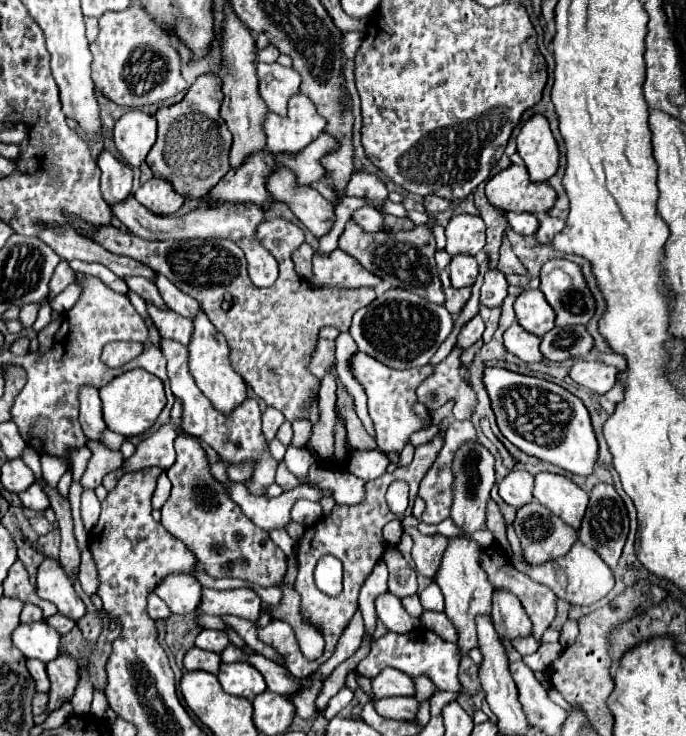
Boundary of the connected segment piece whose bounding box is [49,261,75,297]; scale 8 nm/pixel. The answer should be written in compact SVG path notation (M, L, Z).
M61 261L53 273L53 279L51 279L51 285L49 285L49 293L51 297L55 297L57 293L61 293L67 285L71 285L75 281L73 277L73 269L69 267L69 261Z

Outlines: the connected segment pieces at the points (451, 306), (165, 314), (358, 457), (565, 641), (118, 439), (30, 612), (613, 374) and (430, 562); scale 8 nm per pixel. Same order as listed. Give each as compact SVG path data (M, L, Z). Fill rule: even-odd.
M447 287L445 289L445 307L451 315L457 315L459 309L463 309L463 305L467 303L471 295L471 287L461 287L461 289L455 289L455 287Z
M147 305L147 311L149 311L149 315L151 315L151 319L153 319L153 323L159 329L163 339L173 339L173 341L179 341L181 345L191 343L193 321L187 321L185 317L179 317L175 311L155 309L153 305Z
M375 449L375 451L357 451L357 453L353 453L349 457L347 469L363 481L371 481L371 479L381 477L385 473L387 465L389 465L389 459Z
M567 619L567 621L565 621L565 625L563 625L563 629L561 629L559 643L561 643L563 647L569 647L569 645L575 641L575 637L577 637L577 621Z
M105 429L103 431L103 445L105 447L109 447L109 449L119 449L121 447L121 443L125 441L125 437L123 435L119 435L119 433L115 433L115 431L111 431L111 429Z
M25 605L21 611L21 623L31 623L31 621L39 621L43 617L41 609L37 605Z
M577 361L571 367L569 375L575 383L595 391L597 395L603 395L613 387L617 379L617 369L601 361Z
M407 528L404 532L412 536L414 543L411 557L417 571L427 577L435 577L435 569L439 567L439 555L443 555L443 549L447 547L447 537L423 535L416 528Z

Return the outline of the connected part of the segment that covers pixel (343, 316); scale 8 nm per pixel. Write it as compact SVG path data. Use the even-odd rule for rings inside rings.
M67 217L67 221L71 221L71 225L87 231L87 237L91 237L93 241L97 241L99 245L103 245L107 251L115 253L115 255L127 255L131 259L137 259L143 265L149 265L151 269L155 269L157 273L165 275L173 285L177 285L183 293L191 295L193 299L197 299L203 305L205 315L209 317L209 321L215 325L217 331L221 331L227 339L227 345L231 349L231 365L233 369L245 379L245 383L255 391L255 395L259 399L263 399L267 405L279 409L287 421L293 421L297 417L309 417L311 423L317 421L317 405L311 405L309 409L303 409L309 403L309 393L317 391L317 379L307 371L307 363L309 357L315 349L315 341L317 335L323 327L335 327L339 331L349 331L351 327L351 319L355 315L355 311L359 311L361 307L369 305L371 301L375 301L377 293L371 287L359 287L359 289L317 289L313 285L307 285L305 279L301 279L295 273L295 265L293 265L293 251L299 249L301 243L305 243L305 235L303 231L281 219L281 217L273 217L273 219L265 219L257 225L257 239L259 243L277 259L279 263L279 277L271 287L255 287L245 271L247 263L243 257L243 251L231 241L231 239L217 239L217 241L175 241L173 245L163 249L161 241L143 241L137 235L129 235L123 233L119 229L115 229L113 225L103 225L103 227L95 227L89 225L87 221L83 221L81 217Z

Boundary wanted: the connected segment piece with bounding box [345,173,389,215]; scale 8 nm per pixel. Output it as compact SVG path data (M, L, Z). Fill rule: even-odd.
M357 173L351 177L351 181L347 183L347 193L349 197L359 197L365 199L373 209L377 209L381 215L387 215L383 205L387 201L387 187L385 183L369 173Z

